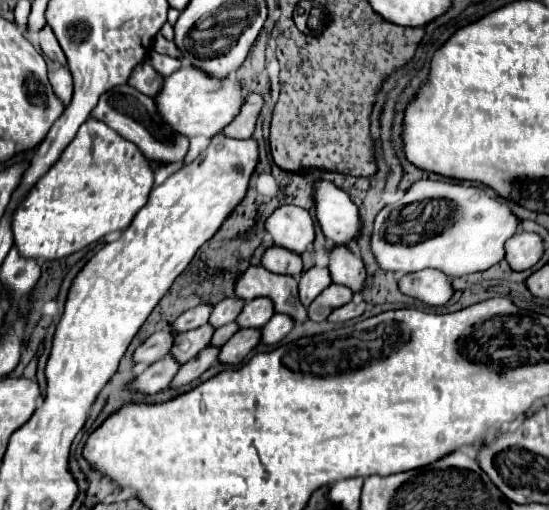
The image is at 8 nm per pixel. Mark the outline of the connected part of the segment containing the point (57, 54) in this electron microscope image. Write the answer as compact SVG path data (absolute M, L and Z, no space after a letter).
M45 25L45 29L39 33L39 45L41 45L41 51L55 63L61 63L61 65L67 65L67 59L63 55L63 49L59 47L55 35L51 33L51 27Z

